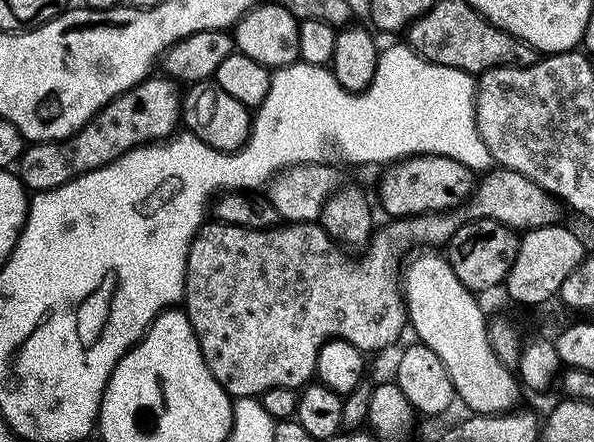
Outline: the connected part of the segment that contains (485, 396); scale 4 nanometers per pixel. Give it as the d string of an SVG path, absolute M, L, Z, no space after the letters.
M423 251L419 258L416 259L415 262L412 263L411 266L406 266L405 272L402 274L401 280L403 283L403 295L407 299L407 319L410 325L410 328L413 330L415 328L415 333L418 340L425 347L429 347L429 351L433 351L433 355L437 355L441 359L441 363L445 363L445 371L449 371L449 379L453 383L453 387L455 388L456 398L461 402L464 401L465 404L471 408L470 412L472 414L504 414L508 411L514 410L516 406L519 404L519 393L521 394L521 382L516 376L514 372L511 373L508 366L497 356L495 353L494 347L491 345L491 335L489 332L489 321L487 325L487 317L483 314L483 309L479 306L479 301L474 292L465 287L465 283L461 283L461 279L457 279L457 275L453 275L453 267L449 267L449 263L447 262L446 256L437 254L435 251Z

